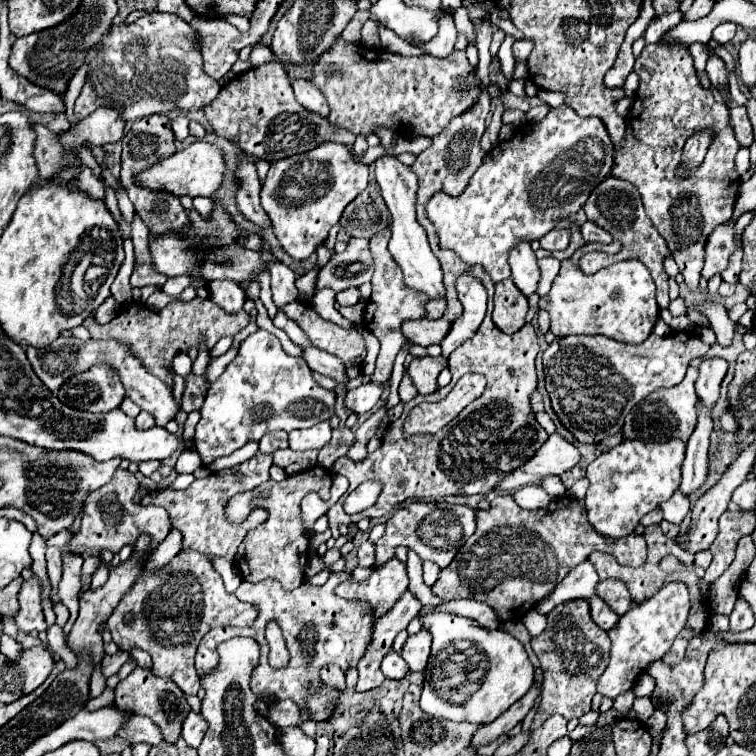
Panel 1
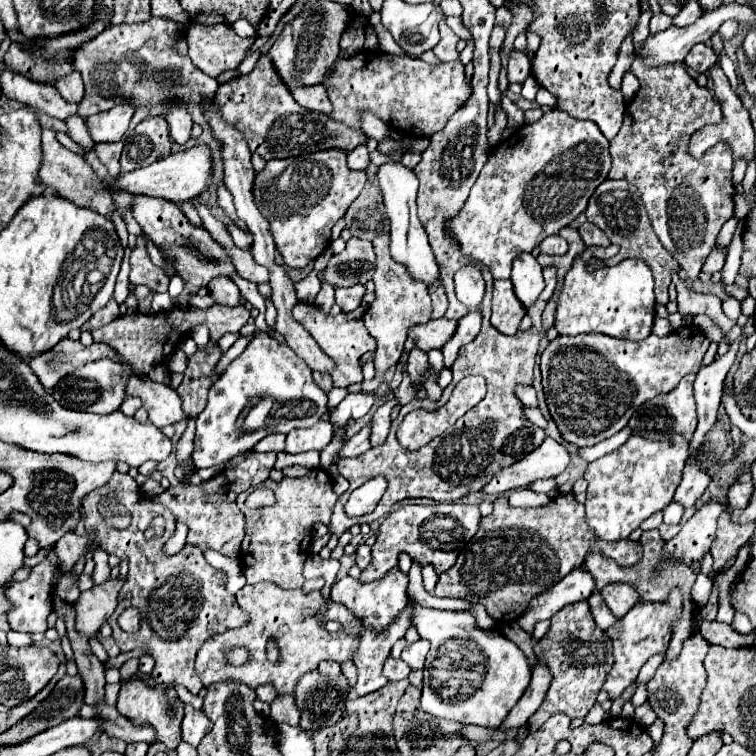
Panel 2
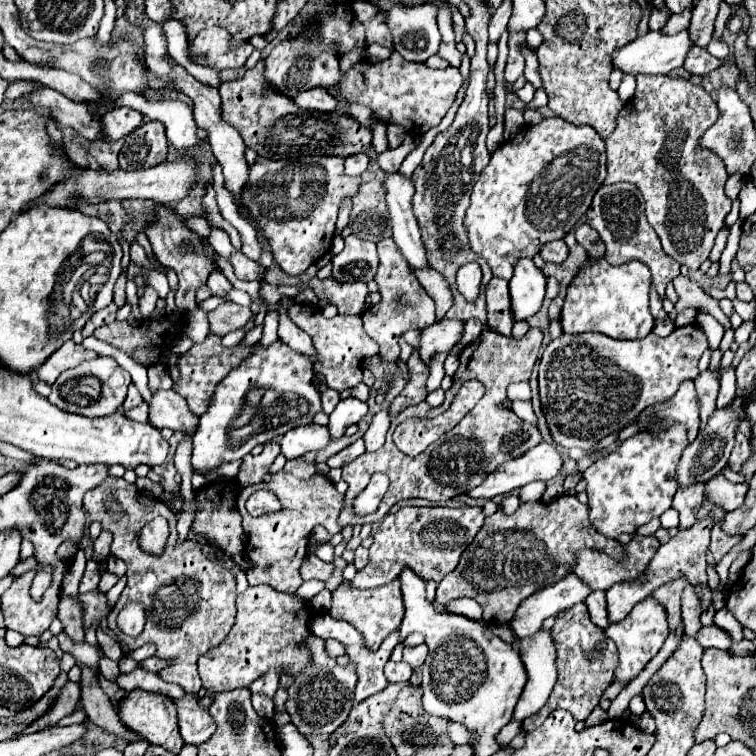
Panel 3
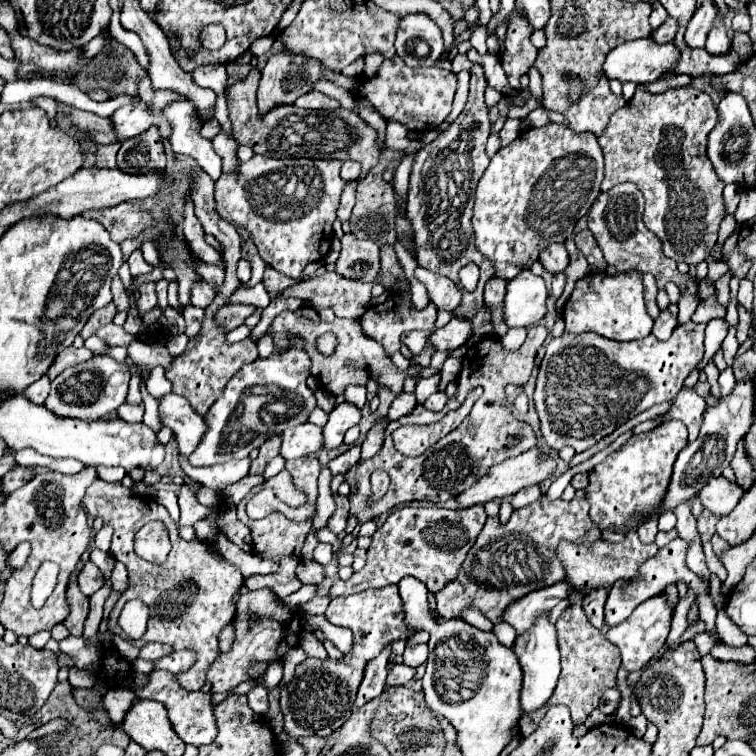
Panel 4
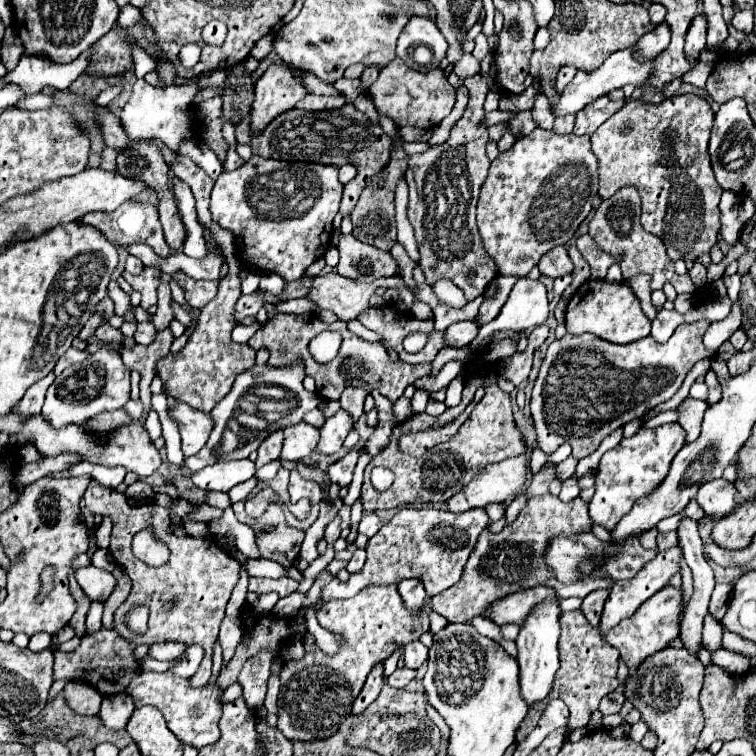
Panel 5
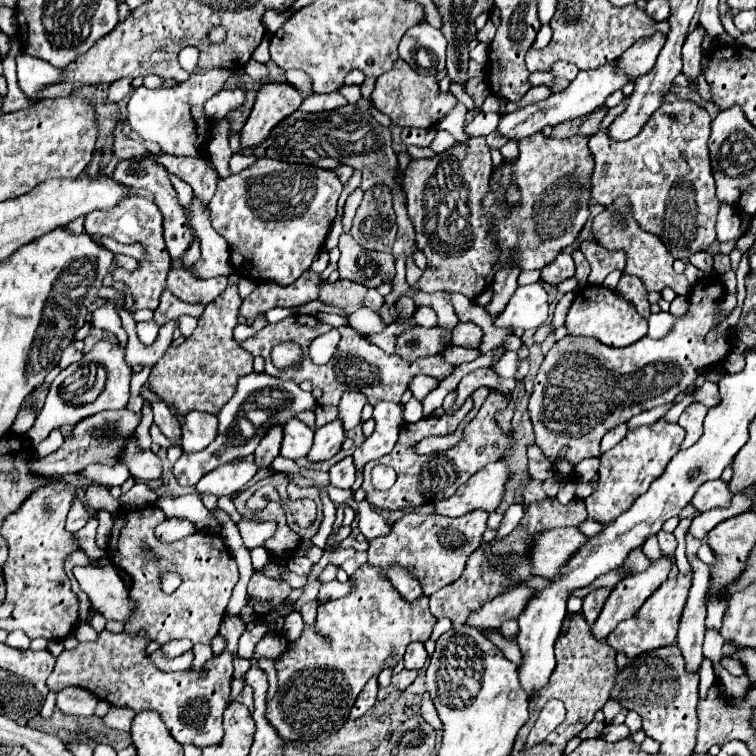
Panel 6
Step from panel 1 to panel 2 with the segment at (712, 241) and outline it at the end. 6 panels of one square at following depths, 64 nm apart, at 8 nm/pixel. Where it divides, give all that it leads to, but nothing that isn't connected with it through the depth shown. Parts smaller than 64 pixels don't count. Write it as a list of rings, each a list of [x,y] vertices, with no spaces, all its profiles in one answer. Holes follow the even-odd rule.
[[[714,244],[712,252],[708,254],[708,260],[704,263],[704,272],[706,274],[714,274],[714,272],[720,272],[722,266],[724,266],[724,260],[726,260],[726,248],[720,248],[718,244]]]

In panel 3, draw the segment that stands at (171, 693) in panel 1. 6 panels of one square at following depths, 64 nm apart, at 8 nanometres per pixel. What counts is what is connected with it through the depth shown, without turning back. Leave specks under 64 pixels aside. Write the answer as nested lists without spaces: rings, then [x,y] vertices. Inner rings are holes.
[[[134,688],[134,690],[126,692],[126,696],[120,700],[118,716],[130,730],[136,730],[138,734],[142,734],[144,740],[148,740],[150,744],[160,744],[160,746],[164,746],[166,750],[170,750],[174,754],[180,752],[184,742],[182,742],[182,736],[178,732],[176,704],[172,702],[172,698],[156,694],[156,692],[146,692],[146,690]]]

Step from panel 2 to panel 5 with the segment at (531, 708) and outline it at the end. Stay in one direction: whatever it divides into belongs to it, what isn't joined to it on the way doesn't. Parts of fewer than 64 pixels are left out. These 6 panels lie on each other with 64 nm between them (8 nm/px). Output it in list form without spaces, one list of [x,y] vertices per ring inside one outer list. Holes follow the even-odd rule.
[[[544,602],[538,604],[526,618],[524,626],[520,628],[520,634],[516,638],[518,646],[518,664],[520,664],[520,688],[522,698],[528,706],[542,702],[550,696],[556,670],[560,668],[558,660],[558,636],[560,636],[560,624],[558,624],[558,602]]]

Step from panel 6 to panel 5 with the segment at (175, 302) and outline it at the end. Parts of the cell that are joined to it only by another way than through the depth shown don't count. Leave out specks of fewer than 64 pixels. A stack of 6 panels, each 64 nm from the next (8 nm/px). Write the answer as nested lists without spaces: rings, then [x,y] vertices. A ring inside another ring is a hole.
[[[160,284],[160,288],[158,288],[158,310],[156,310],[154,318],[152,318],[152,324],[156,326],[158,332],[162,332],[162,330],[168,328],[172,318],[174,318],[174,312],[170,308],[170,286]]]

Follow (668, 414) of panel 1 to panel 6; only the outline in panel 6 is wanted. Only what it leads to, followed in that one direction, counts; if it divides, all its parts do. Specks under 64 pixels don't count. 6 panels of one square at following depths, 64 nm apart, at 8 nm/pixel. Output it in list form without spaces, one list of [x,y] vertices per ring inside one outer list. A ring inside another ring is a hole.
[[[692,402],[680,416],[680,426],[686,430],[688,434],[688,446],[692,446],[700,436],[702,436],[702,422],[706,416],[708,408],[704,404]]]

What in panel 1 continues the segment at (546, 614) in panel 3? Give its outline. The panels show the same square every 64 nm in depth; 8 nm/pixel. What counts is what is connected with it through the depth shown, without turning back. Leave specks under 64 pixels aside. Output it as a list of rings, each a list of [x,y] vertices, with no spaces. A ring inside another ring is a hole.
[[[584,560],[576,568],[572,568],[570,574],[566,576],[566,580],[562,580],[556,586],[556,590],[552,592],[552,596],[548,596],[546,600],[542,600],[536,608],[542,614],[548,614],[560,602],[574,600],[574,598],[590,598],[596,592],[598,580],[600,578],[598,578],[596,568],[592,568],[592,562]]]

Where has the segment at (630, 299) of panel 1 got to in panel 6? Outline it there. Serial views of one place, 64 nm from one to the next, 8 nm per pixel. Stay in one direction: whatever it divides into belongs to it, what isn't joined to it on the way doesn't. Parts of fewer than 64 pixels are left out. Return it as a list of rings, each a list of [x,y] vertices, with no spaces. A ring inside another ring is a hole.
[[[588,286],[576,292],[576,298],[566,316],[566,328],[570,336],[594,336],[606,346],[624,348],[640,340],[648,332],[648,320],[642,318],[628,300],[624,300],[616,290],[606,286]]]

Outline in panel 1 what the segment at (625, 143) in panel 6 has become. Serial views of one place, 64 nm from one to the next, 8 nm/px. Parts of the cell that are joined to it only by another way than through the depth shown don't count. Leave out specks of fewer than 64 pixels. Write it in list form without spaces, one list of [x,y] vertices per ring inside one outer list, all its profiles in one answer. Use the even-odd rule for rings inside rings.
[[[656,42],[652,46],[644,46],[634,64],[634,72],[640,76],[640,86],[626,116],[624,152],[614,154],[612,176],[628,180],[638,188],[646,214],[668,242],[686,286],[696,290],[704,264],[706,238],[718,224],[732,216],[734,202],[738,198],[742,180],[734,158],[740,144],[732,132],[728,106],[718,102],[712,90],[700,84],[692,54],[684,44]],[[706,128],[712,128],[714,138],[708,146],[704,164],[690,178],[678,178],[674,170],[678,166],[682,146],[690,136]]]

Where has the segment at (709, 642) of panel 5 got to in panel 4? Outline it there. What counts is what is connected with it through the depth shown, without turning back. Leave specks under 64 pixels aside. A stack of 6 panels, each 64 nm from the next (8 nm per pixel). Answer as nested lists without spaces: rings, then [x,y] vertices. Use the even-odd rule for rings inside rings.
[[[676,538],[672,540],[670,544],[666,544],[664,548],[658,550],[658,554],[654,558],[650,558],[648,562],[644,562],[640,567],[638,575],[632,580],[618,580],[610,592],[608,592],[608,600],[606,600],[606,624],[608,626],[616,626],[620,622],[624,622],[632,610],[642,604],[644,600],[656,596],[656,594],[662,594],[662,590],[668,586],[668,584],[674,584],[678,580],[686,582],[688,586],[692,586],[692,590],[696,592],[696,598],[698,602],[702,602],[702,620],[706,622],[706,632],[714,632],[714,620],[716,620],[716,608],[714,608],[714,602],[710,600],[710,592],[704,584],[704,580],[700,580],[700,576],[696,576],[696,572],[692,572],[688,566],[686,566],[686,554],[688,554],[688,544],[684,544],[684,540]]]

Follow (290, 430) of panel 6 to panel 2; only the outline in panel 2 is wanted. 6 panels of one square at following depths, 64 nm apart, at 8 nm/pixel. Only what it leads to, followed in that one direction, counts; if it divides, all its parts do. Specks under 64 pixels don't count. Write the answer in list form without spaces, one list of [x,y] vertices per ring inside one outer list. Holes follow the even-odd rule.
[[[316,422],[312,428],[306,430],[292,430],[286,438],[286,452],[298,454],[298,452],[308,452],[308,450],[324,450],[328,442],[332,440],[334,426],[330,422]]]

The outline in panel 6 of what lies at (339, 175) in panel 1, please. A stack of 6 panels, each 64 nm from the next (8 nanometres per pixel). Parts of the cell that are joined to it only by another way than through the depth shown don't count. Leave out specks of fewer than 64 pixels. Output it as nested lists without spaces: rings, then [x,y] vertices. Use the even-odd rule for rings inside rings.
[[[258,158],[242,172],[220,178],[208,208],[214,230],[228,240],[234,270],[244,278],[272,280],[286,286],[302,276],[310,268],[312,260],[324,250],[324,240],[336,218],[340,194],[342,182],[338,180],[334,170],[324,170],[308,164],[288,164],[272,158]]]

